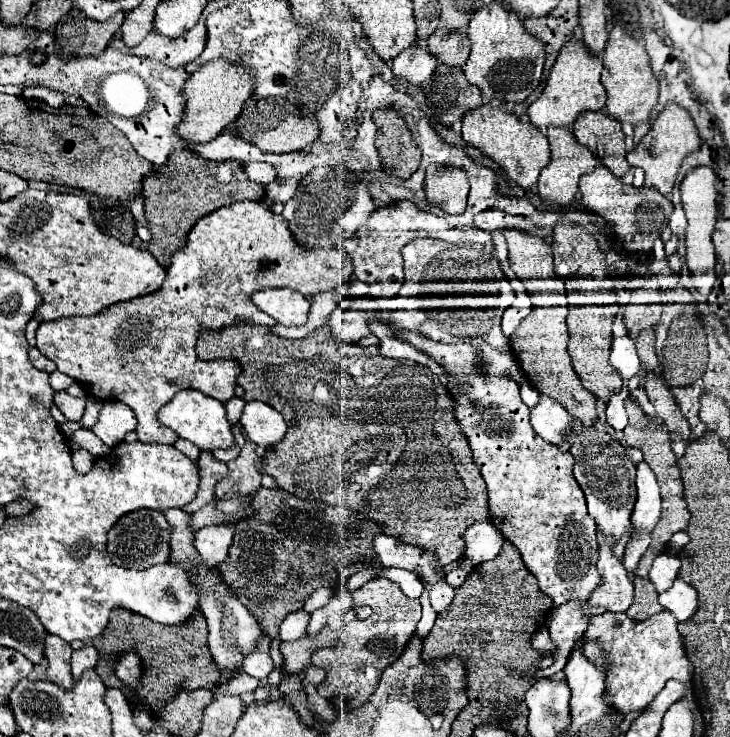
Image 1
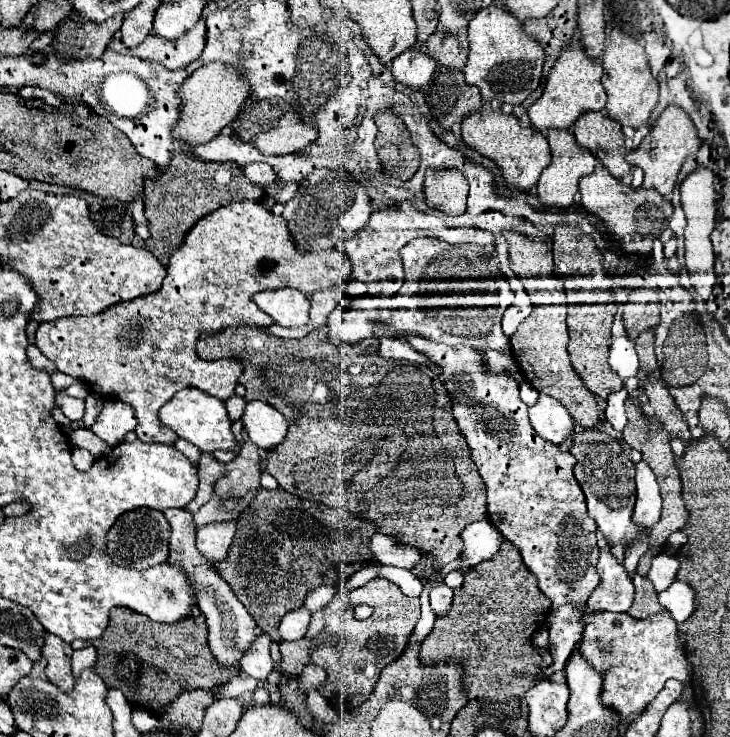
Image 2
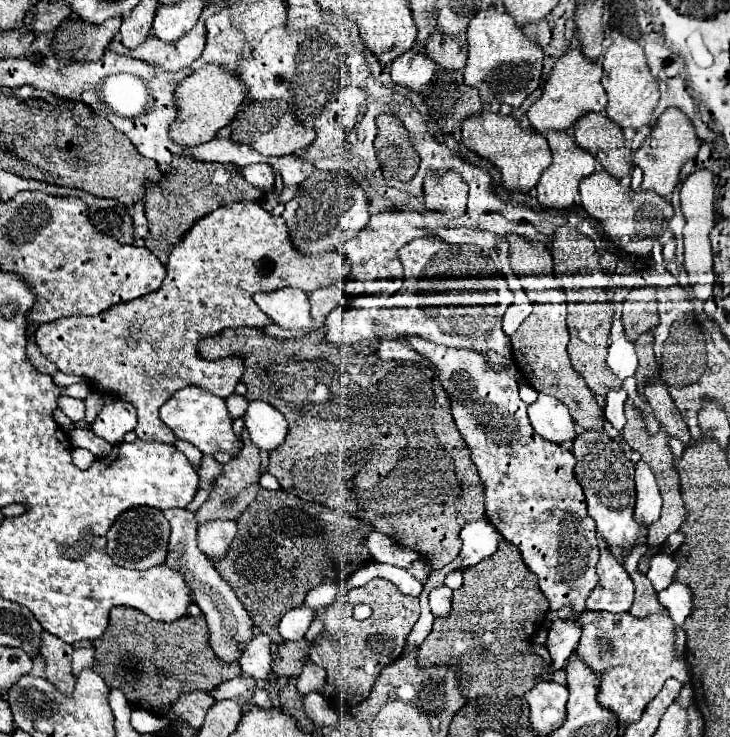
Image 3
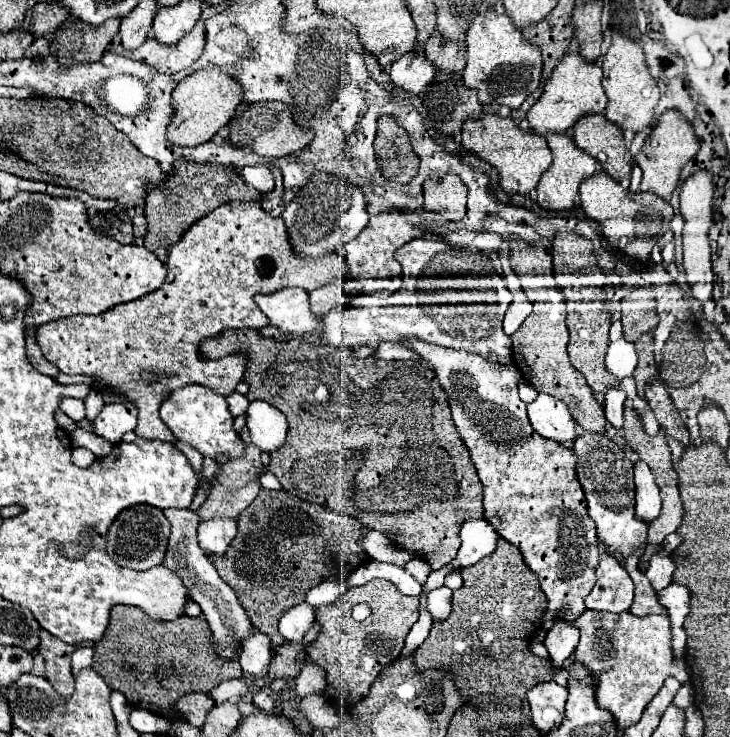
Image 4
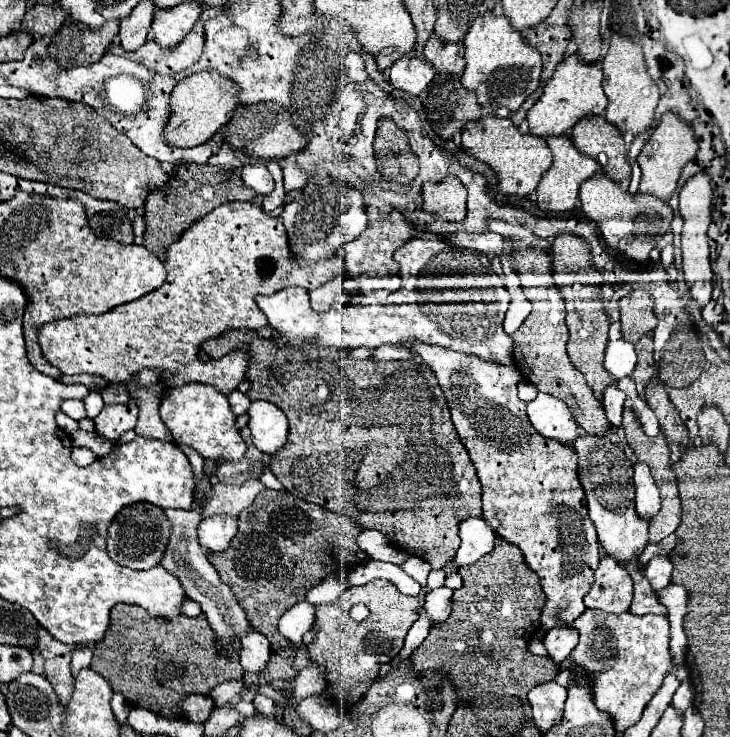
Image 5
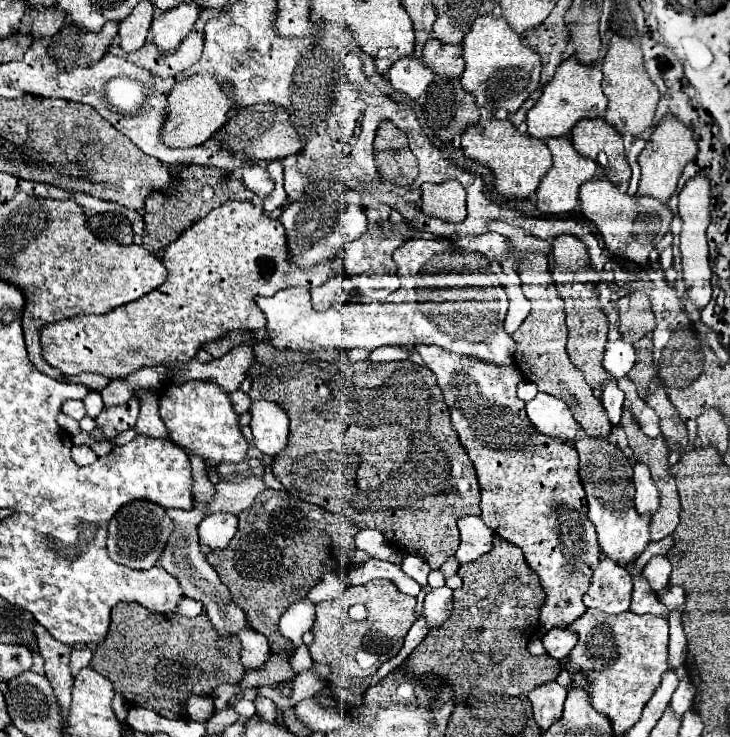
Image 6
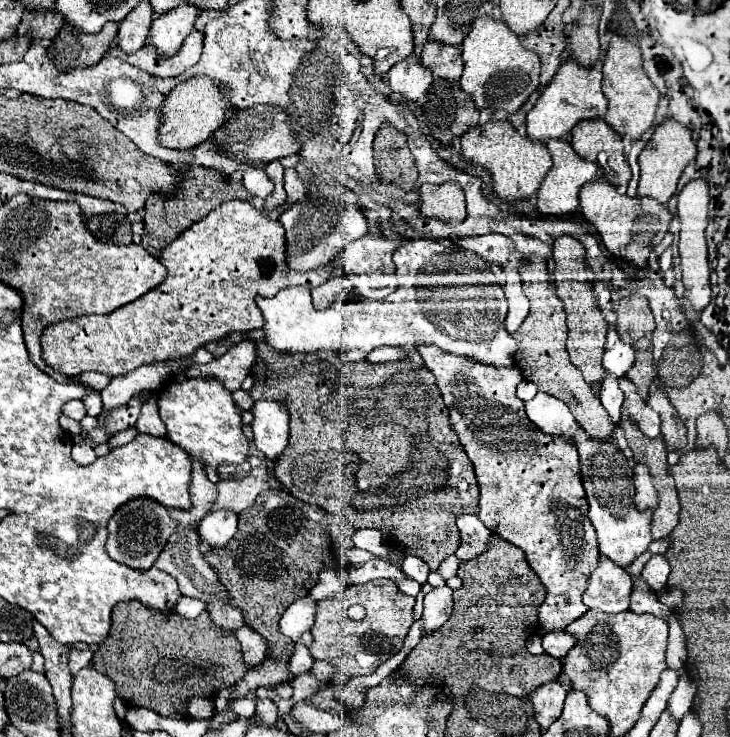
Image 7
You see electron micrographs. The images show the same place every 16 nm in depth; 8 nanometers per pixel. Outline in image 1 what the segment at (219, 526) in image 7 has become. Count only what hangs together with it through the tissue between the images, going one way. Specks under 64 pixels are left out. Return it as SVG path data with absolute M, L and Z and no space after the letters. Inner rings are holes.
M226 524L208 526L195 534L194 548L198 552L200 564L194 564L194 568L204 566L210 572L218 572L218 564L222 564L228 556L232 536L234 536L234 530L228 528ZM198 540L202 540L202 542L198 542Z

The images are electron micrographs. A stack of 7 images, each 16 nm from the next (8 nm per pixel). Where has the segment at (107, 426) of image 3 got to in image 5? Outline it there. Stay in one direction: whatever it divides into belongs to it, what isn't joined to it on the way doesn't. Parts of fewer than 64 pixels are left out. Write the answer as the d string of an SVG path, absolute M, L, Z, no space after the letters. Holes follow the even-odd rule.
M128 402L124 408L122 408L122 404L104 406L104 410L94 418L94 430L102 438L114 442L124 432L134 430L136 418L138 418L138 406L136 406L136 402Z

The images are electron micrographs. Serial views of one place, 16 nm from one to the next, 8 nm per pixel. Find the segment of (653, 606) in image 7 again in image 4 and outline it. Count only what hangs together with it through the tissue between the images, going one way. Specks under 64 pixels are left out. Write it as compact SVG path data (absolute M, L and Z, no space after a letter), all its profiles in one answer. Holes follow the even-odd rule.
M644 548L642 550L636 550L632 556L626 558L624 566L628 568L630 572L630 578L634 580L634 602L632 602L632 608L630 608L630 614L634 616L648 616L648 614L664 614L666 608L658 602L658 596L656 596L656 590L652 588L650 580L646 580L646 576L638 570L638 560L640 556L644 554Z

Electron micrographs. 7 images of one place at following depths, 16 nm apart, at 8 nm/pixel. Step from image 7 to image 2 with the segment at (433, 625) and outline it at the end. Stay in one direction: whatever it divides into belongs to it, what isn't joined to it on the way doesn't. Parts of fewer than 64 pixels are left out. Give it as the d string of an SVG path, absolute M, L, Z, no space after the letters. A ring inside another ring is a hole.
M436 582L430 590L430 604L432 604L432 610L436 612L436 616L442 616L450 610L450 604L452 604L452 596L454 596L454 590L446 586L446 582Z

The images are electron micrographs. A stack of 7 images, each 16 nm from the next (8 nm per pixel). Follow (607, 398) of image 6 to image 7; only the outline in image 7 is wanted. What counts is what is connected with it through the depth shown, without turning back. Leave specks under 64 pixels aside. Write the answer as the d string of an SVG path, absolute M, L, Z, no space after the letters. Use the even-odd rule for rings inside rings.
M608 374L602 380L600 386L600 402L606 408L610 420L614 420L614 424L620 422L620 414L622 414L622 402L624 402L624 394L618 388L618 380L614 374Z

